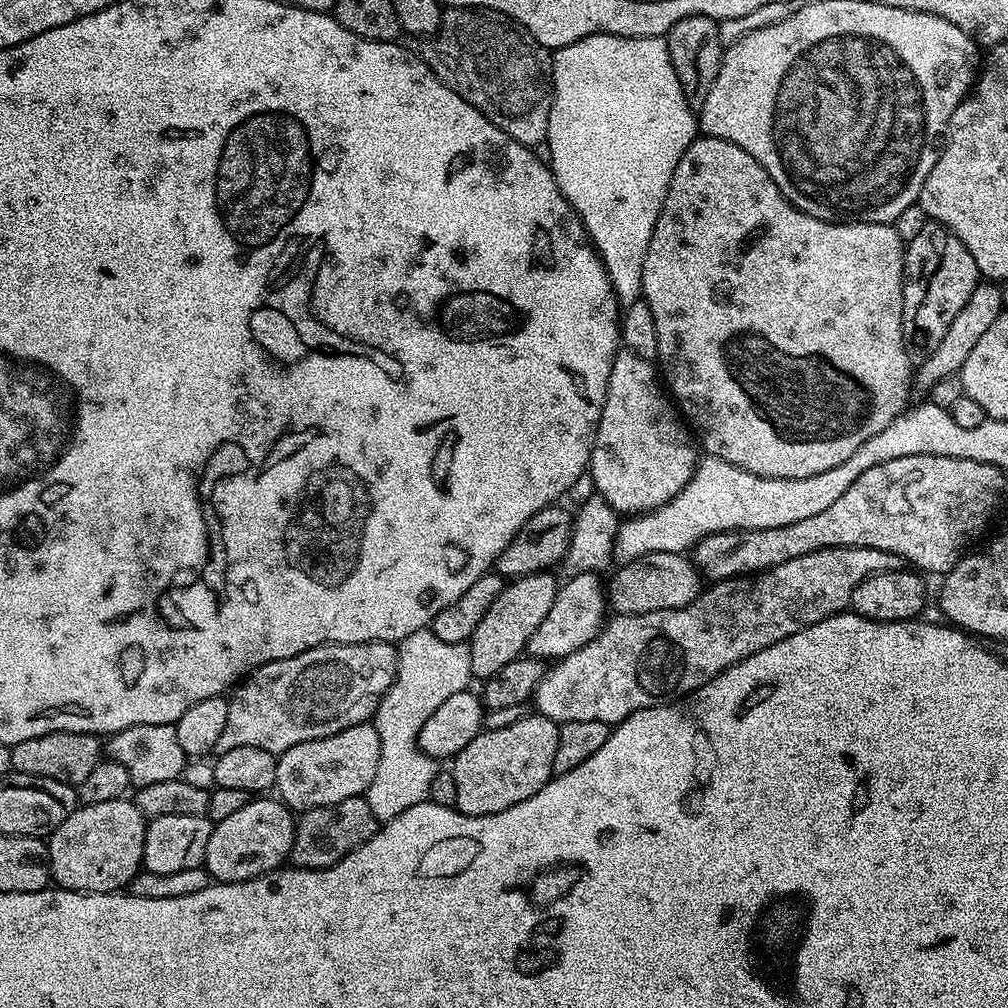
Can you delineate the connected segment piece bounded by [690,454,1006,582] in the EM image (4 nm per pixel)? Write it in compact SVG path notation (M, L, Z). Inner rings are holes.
M914 454L906 458L894 458L882 462L878 466L870 466L842 494L831 506L826 506L826 510L821 510L819 514L813 514L811 518L802 518L802 522L790 522L790 526L774 526L773 528L763 528L762 530L746 530L745 532L719 532L710 534L696 543L696 547L691 549L690 559L696 568L699 569L703 579L708 582L717 580L730 580L733 576L750 576L753 572L765 572L767 568L782 566L782 562L790 562L790 558L802 558L802 554L810 554L814 550L823 548L869 548L870 550L886 550L890 554L899 554L901 561L908 560L913 569L921 573L937 572L943 574L953 568L960 561L961 556L965 555L973 547L972 544L988 528L988 523L992 520L992 515L996 512L996 507L1000 504L1000 499L1004 496L1004 480L1006 473L998 466L987 464L986 462L974 462L970 458L950 458L949 456L931 456L930 454Z

